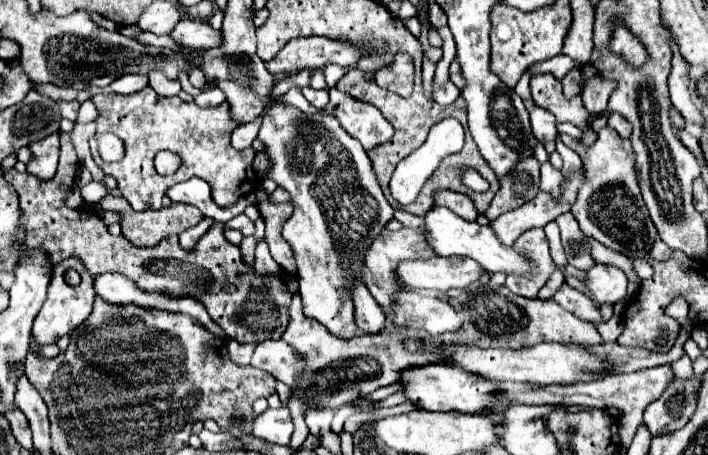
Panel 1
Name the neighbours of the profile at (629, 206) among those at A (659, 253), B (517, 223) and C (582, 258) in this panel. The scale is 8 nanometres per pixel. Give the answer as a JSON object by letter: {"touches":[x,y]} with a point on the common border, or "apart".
{"A":{"touches":[652,245]},"B":{"touches":[579,188]},"C":{"touches":[578,224]}}

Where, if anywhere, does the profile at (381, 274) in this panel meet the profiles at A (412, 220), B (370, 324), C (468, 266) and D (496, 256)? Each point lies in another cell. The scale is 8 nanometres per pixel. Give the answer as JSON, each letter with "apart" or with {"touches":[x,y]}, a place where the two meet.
{"A":{"touches":[412,227]},"B":{"touches":[373,296]},"C":{"touches":[410,260]},"D":{"touches":[428,241]}}

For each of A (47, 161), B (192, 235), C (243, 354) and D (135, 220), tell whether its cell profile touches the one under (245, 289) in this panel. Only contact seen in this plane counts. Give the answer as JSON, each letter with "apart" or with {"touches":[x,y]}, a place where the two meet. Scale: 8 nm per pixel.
{"A":{"touches":[56,165]},"B":{"touches":[197,242]},"C":{"touches":[240,342]},"D":{"touches":[146,247]}}

